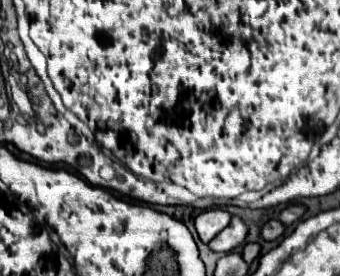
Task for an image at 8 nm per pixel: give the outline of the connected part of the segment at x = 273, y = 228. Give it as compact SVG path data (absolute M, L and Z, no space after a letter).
M278 219L266 221L264 227L260 229L260 237L262 237L264 241L274 241L274 239L282 237L282 233L284 233L284 225L282 225Z

